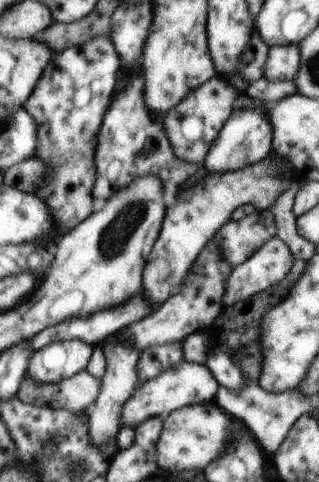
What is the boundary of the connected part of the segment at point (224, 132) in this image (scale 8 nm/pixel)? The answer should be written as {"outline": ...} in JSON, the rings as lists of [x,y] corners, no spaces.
{"outline":[[[262,107],[235,109],[219,129],[203,157],[201,168],[207,173],[227,173],[253,165],[272,153],[272,127]]]}

